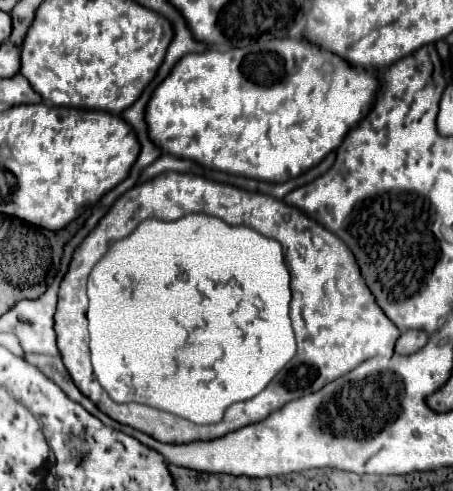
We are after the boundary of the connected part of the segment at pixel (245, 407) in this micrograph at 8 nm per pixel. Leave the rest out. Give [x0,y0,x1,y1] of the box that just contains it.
[55,173,401,443]

